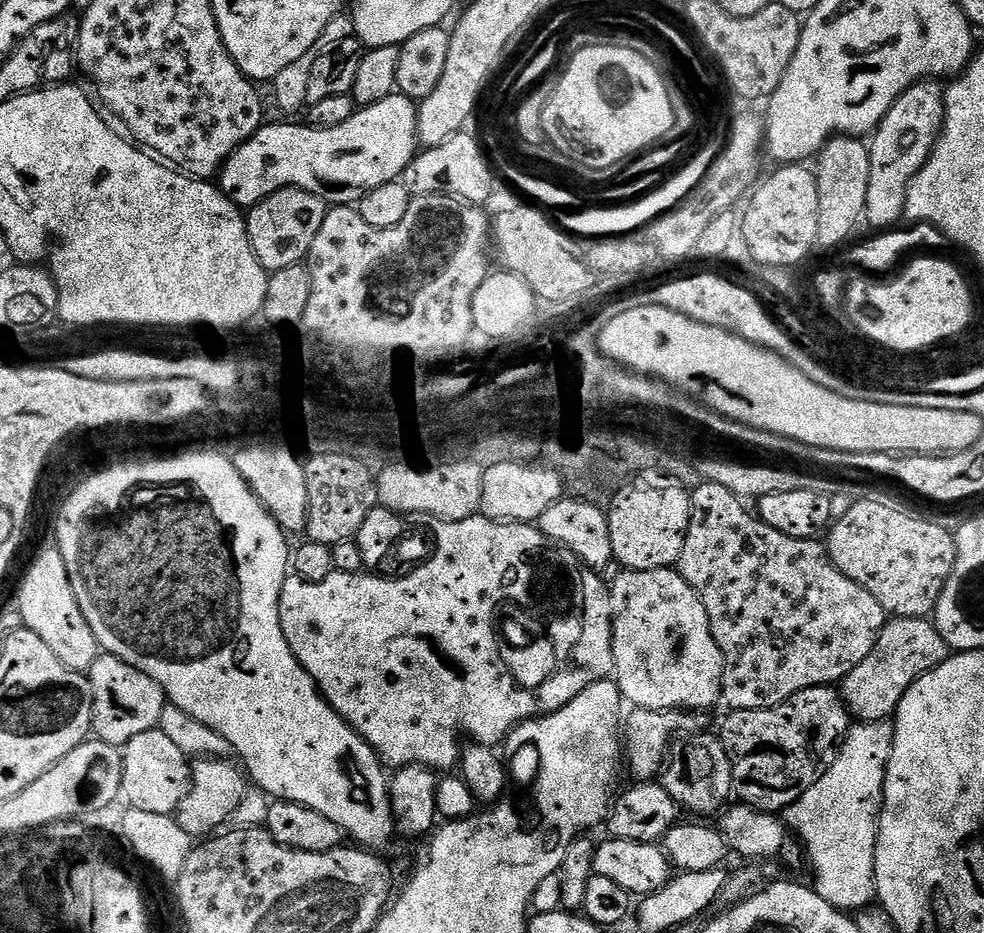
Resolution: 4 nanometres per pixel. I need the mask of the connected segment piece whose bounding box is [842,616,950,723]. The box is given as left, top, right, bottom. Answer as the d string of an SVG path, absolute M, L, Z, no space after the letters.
M905 616L889 619L874 650L870 650L870 654L862 658L862 662L854 666L842 682L842 695L849 717L859 723L891 721L912 683L948 659L949 655L948 644L929 619Z

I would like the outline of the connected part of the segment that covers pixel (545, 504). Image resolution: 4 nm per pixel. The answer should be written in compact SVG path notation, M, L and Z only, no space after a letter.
M502 462L484 468L480 512L492 520L536 522L543 512L550 510L550 506L554 506L554 502L558 502L565 495L565 492L565 481L561 480L559 472L551 466Z

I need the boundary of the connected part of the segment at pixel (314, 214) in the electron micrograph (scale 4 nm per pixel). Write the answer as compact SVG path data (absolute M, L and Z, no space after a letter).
M283 188L270 194L253 208L247 209L248 237L250 246L264 271L271 274L286 270L286 266L304 264L308 258L310 246L314 246L314 237L322 230L329 204L322 198L310 194L301 188Z

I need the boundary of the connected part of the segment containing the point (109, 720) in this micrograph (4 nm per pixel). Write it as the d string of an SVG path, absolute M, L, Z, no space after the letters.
M101 654L86 675L92 687L91 735L95 739L123 749L130 738L138 738L138 734L146 734L146 730L159 725L166 697L150 674L142 674L142 670L122 662L122 658Z

